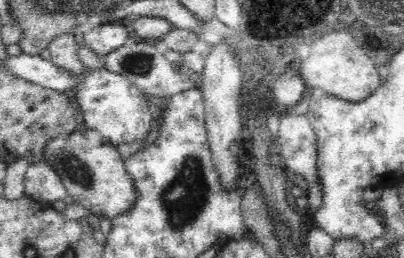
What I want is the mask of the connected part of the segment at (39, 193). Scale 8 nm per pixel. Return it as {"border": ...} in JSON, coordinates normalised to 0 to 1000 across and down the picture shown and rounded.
{"border":[[[114,624],[79,632],[59,678],[62,756],[114,779],[121,791],[156,775],[166,756],[163,725],[134,647]]]}

